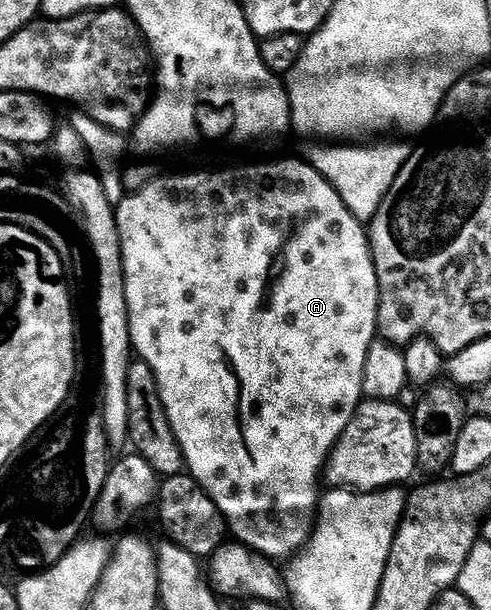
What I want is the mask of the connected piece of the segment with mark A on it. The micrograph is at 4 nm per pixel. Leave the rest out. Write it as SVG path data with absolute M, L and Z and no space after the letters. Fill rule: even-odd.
M305 158L278 159L275 163L254 163L251 167L234 167L231 171L190 171L187 175L174 175L171 179L158 177L146 183L145 186L131 190L128 195L130 196L122 204L117 204L116 214L119 241L122 244L123 279L126 286L127 321L130 323L131 348L141 362L150 366L150 371L154 375L158 395L162 398L162 407L166 410L166 419L170 422L170 428L174 431L176 441L182 450L185 470L206 490L208 497L212 497L212 501L220 509L222 516L226 518L229 534L237 542L265 556L270 561L286 558L289 560L297 556L310 541L310 536L316 526L316 512L320 502L318 479L320 483L320 476L325 472L326 463L330 460L335 445L340 441L344 429L348 429L356 409L364 401L362 394L364 361L368 357L368 349L376 342L378 335L378 278L374 268L374 258L370 256L370 237L367 228L363 220L357 219L348 209L348 205L344 205L340 193L336 193L334 186Z

